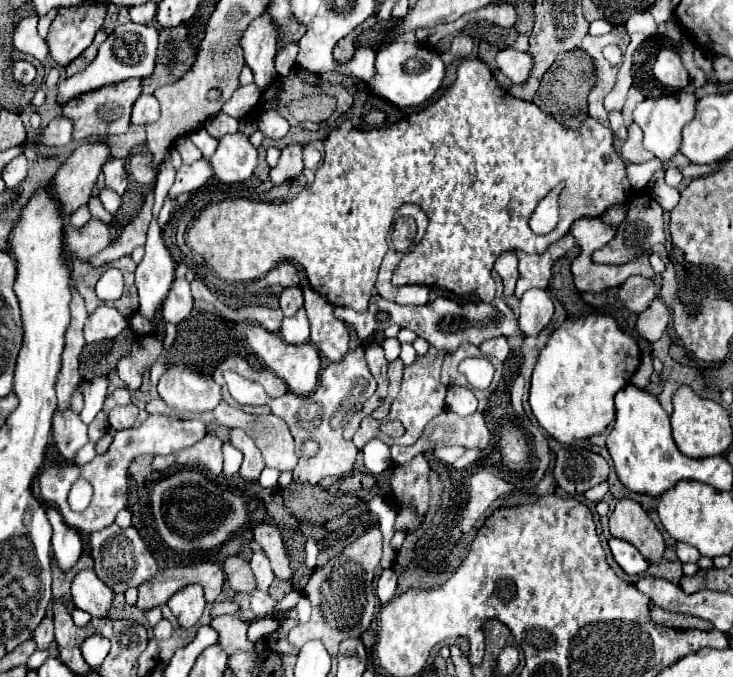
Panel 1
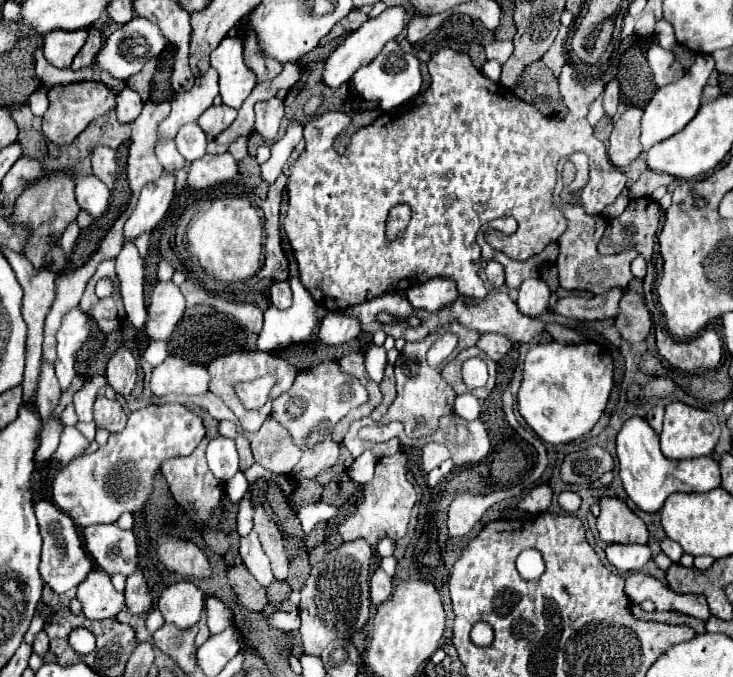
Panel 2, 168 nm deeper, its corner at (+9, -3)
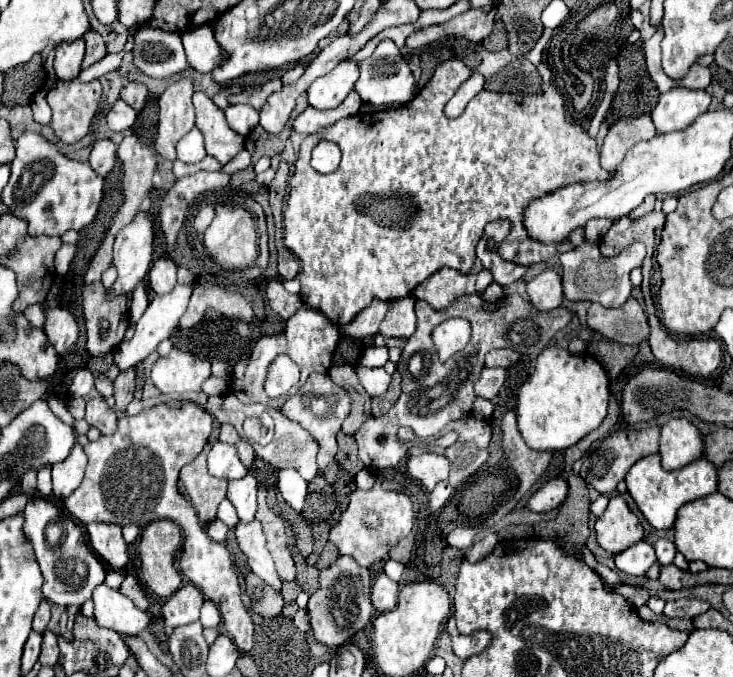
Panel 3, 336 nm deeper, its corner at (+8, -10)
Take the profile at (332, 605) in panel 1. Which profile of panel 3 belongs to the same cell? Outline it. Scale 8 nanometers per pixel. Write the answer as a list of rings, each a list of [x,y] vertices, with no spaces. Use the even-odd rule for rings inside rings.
[[[339,556],[329,568],[319,574],[319,590],[311,594],[307,610],[311,614],[311,628],[315,638],[329,648],[345,644],[355,632],[365,628],[373,614],[371,604],[371,576],[369,570],[359,566],[351,556]]]

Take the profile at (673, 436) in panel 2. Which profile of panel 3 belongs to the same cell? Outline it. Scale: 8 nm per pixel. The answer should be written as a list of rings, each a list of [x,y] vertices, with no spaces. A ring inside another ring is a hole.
[[[685,418],[669,420],[661,428],[659,456],[665,470],[677,470],[693,460],[703,458],[703,436]]]

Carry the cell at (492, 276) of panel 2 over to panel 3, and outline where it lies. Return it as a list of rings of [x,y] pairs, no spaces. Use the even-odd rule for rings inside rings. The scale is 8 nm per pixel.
[[[443,268],[429,276],[429,280],[421,282],[413,294],[415,298],[429,300],[433,308],[447,308],[447,304],[453,304],[453,298],[463,294],[481,294],[491,282],[493,276],[489,270],[481,270],[479,274],[459,274],[455,270]]]

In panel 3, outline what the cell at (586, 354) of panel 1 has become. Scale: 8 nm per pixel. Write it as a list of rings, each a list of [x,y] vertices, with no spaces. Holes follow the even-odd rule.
[[[545,348],[537,368],[517,396],[517,426],[533,450],[565,450],[595,430],[607,416],[609,380],[601,364],[589,354],[571,354],[563,348]]]

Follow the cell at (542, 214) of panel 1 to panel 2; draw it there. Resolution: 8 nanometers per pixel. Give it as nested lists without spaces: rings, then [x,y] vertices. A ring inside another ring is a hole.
[[[574,153],[570,157],[564,157],[558,163],[557,175],[558,180],[552,193],[552,203],[554,207],[562,209],[564,219],[568,219],[568,231],[564,231],[564,235],[560,235],[560,255],[558,255],[558,283],[560,287],[568,289],[568,291],[590,291],[590,293],[604,293],[612,287],[628,287],[628,283],[634,279],[632,271],[630,271],[630,263],[632,259],[638,255],[636,251],[626,251],[620,255],[601,256],[596,251],[596,245],[600,241],[607,227],[607,221],[602,215],[586,215],[583,208],[579,204],[562,205],[560,201],[560,194],[564,190],[563,171],[564,165],[574,165],[574,180],[568,186],[570,194],[580,192],[589,181],[588,157],[584,153]]]

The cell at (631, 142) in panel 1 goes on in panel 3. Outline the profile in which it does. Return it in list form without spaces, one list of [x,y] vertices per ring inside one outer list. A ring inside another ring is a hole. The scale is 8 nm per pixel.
[[[647,114],[637,118],[617,120],[605,136],[605,144],[601,148],[601,166],[607,172],[613,172],[631,146],[635,146],[641,140],[649,140],[655,134],[657,132],[655,132],[653,120]]]

